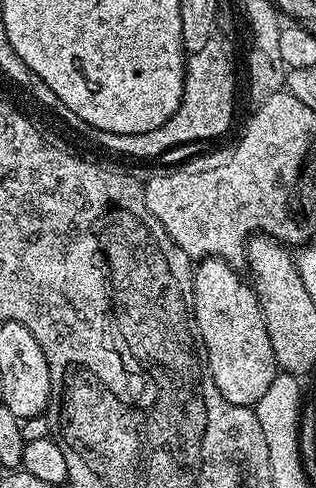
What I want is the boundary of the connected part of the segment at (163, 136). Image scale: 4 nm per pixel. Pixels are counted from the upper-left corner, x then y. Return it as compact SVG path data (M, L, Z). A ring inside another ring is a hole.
M185 78L182 100L174 116L170 116L170 120L166 120L162 128L154 128L154 132L141 134L111 134L105 130L92 130L90 136L102 149L113 150L116 154L129 154L132 158L156 158L159 154L174 149L175 146L188 146L191 142L208 142L211 138L220 138L232 126L232 113L236 110L236 84L238 84L236 78L216 82L191 82Z

